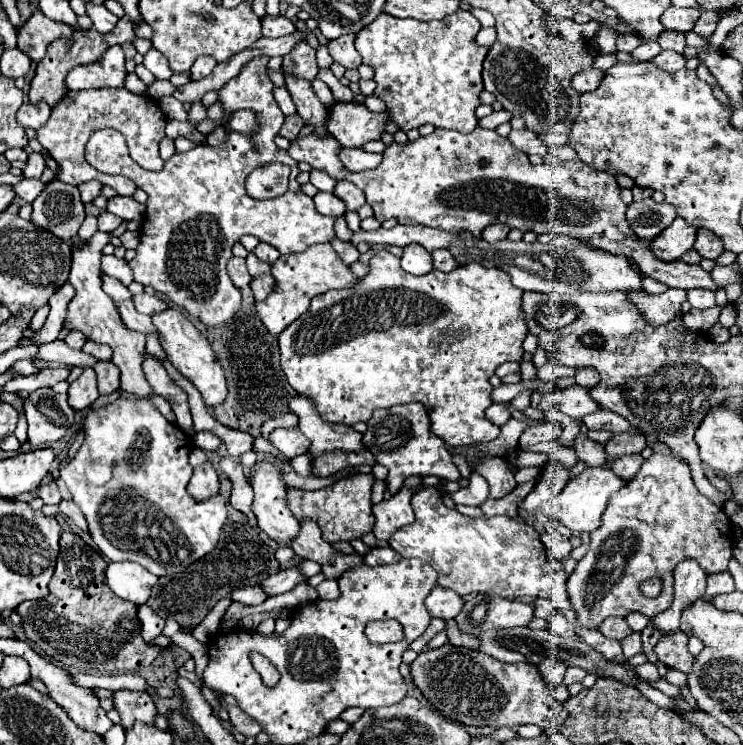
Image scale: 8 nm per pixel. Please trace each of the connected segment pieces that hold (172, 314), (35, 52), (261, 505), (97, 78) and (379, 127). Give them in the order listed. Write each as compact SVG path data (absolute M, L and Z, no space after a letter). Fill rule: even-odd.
M166 309L164 313L154 315L152 323L160 333L160 345L166 351L168 361L176 367L176 371L180 375L184 375L200 391L204 403L210 405L210 407L216 407L216 405L224 403L224 399L228 395L224 369L222 369L216 353L212 351L210 343L206 341L206 337L190 323L190 319L176 309Z
M34 11L32 17L18 29L18 49L38 63L54 39L72 37L72 33L74 29L70 25L52 21L44 13Z
M260 461L252 473L252 489L256 493L252 513L260 529L280 543L290 543L298 535L300 523L286 505L286 485L278 467L270 461Z
M120 45L111 46L108 55L104 53L100 61L78 65L66 75L66 89L102 89L102 87L122 87L126 77L124 52Z
M336 103L330 107L328 133L336 137L342 147L362 147L368 141L380 139L390 113L372 113L364 103Z

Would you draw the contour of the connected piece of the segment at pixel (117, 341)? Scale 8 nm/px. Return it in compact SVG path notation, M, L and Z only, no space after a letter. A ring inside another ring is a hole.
M96 233L90 243L86 243L82 249L74 249L72 247L72 279L68 279L74 289L76 295L68 307L68 317L66 317L66 327L70 329L78 329L82 331L88 339L96 341L96 343L106 343L112 347L114 351L114 365L118 365L120 369L120 389L138 397L152 397L154 391L150 389L144 371L142 371L142 361L144 361L144 353L146 353L146 337L142 337L144 333L136 333L132 329L128 329L122 319L120 313L114 309L114 301L110 301L110 297L106 297L106 293L102 291L102 279L100 279L100 257L102 257L102 247L108 243L108 233Z

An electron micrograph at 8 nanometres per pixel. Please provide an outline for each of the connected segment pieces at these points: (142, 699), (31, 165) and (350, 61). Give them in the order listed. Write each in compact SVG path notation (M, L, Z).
M114 691L112 695L114 709L122 717L124 729L134 725L134 721L144 721L144 723L154 723L156 707L152 697L146 691Z
M32 153L26 161L26 167L22 173L26 173L26 177L40 177L42 171L46 167L46 161L44 161L44 155L42 153Z
M342 35L342 37L334 39L334 41L330 41L328 51L330 51L332 59L336 63L340 63L342 67L346 67L346 69L358 67L362 63L362 57L354 47L354 35Z

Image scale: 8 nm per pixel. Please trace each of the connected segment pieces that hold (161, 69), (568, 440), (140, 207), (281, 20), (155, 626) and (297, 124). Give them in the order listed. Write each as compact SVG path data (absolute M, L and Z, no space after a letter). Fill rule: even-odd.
M150 49L144 55L142 65L156 77L156 79L170 79L172 69L166 65L166 57L162 57L162 53L158 53L156 49Z
M552 409L551 412L543 411L545 420L558 421L562 423L563 433L559 438L559 444L563 446L573 446L575 438L580 433L580 427L575 419L570 416Z
M114 197L108 201L108 207L106 207L110 213L122 217L124 221L142 221L144 219L144 213L146 213L146 205L144 203L138 203L134 197Z
M262 17L262 35L276 39L276 37L286 37L296 31L294 23L286 17Z
M140 605L138 607L138 619L142 623L142 637L146 641L152 641L154 637L158 637L162 633L164 621L152 609L148 609L146 605Z
M298 113L288 115L282 129L280 129L280 135L284 135L284 139L288 139L288 141L294 141L302 127L304 127L304 121L302 121L302 117Z

